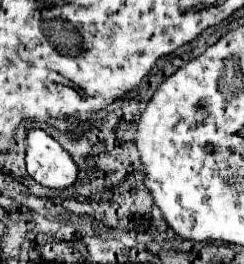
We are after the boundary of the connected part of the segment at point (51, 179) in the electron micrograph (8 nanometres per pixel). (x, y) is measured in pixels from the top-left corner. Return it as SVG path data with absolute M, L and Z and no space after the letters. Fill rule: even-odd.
M43 129L29 131L25 161L27 173L43 187L69 189L75 185L79 175L79 167L71 155Z

